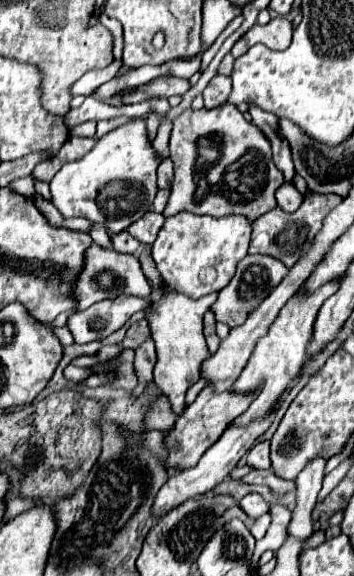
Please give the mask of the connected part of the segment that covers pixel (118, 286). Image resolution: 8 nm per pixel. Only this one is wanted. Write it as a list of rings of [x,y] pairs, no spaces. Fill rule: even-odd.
[[[92,245],[86,251],[86,261],[84,261],[84,269],[78,277],[78,285],[76,285],[76,301],[78,301],[78,309],[86,309],[96,301],[102,299],[112,299],[116,295],[134,295],[134,297],[150,297],[152,293],[152,285],[146,279],[146,275],[140,269],[140,261],[138,255],[128,255],[128,253],[118,253],[114,249],[104,249],[100,245]]]

